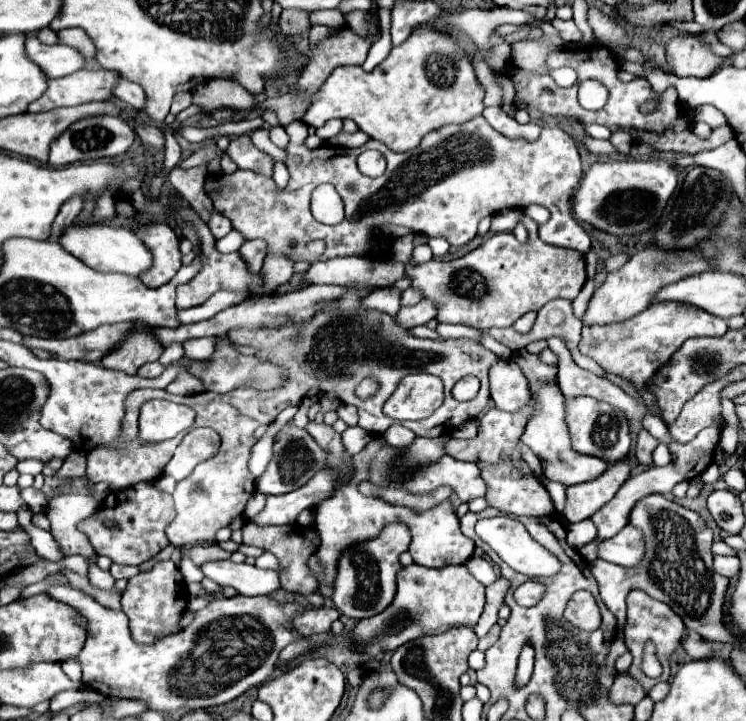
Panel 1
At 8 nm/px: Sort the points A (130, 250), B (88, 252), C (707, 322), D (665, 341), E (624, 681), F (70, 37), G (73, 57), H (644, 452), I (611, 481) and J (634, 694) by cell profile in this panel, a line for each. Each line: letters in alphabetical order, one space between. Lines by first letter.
A B
C D
E J
F
G
H
I

